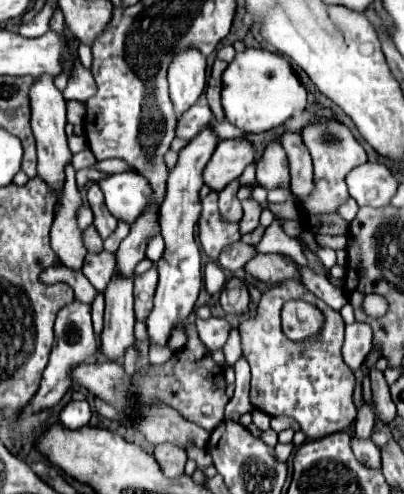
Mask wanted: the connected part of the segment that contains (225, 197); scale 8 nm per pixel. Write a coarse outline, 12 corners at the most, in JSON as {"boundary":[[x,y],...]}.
{"boundary":[[238,179],[220,191],[220,213],[228,221],[242,219],[236,197]]}

